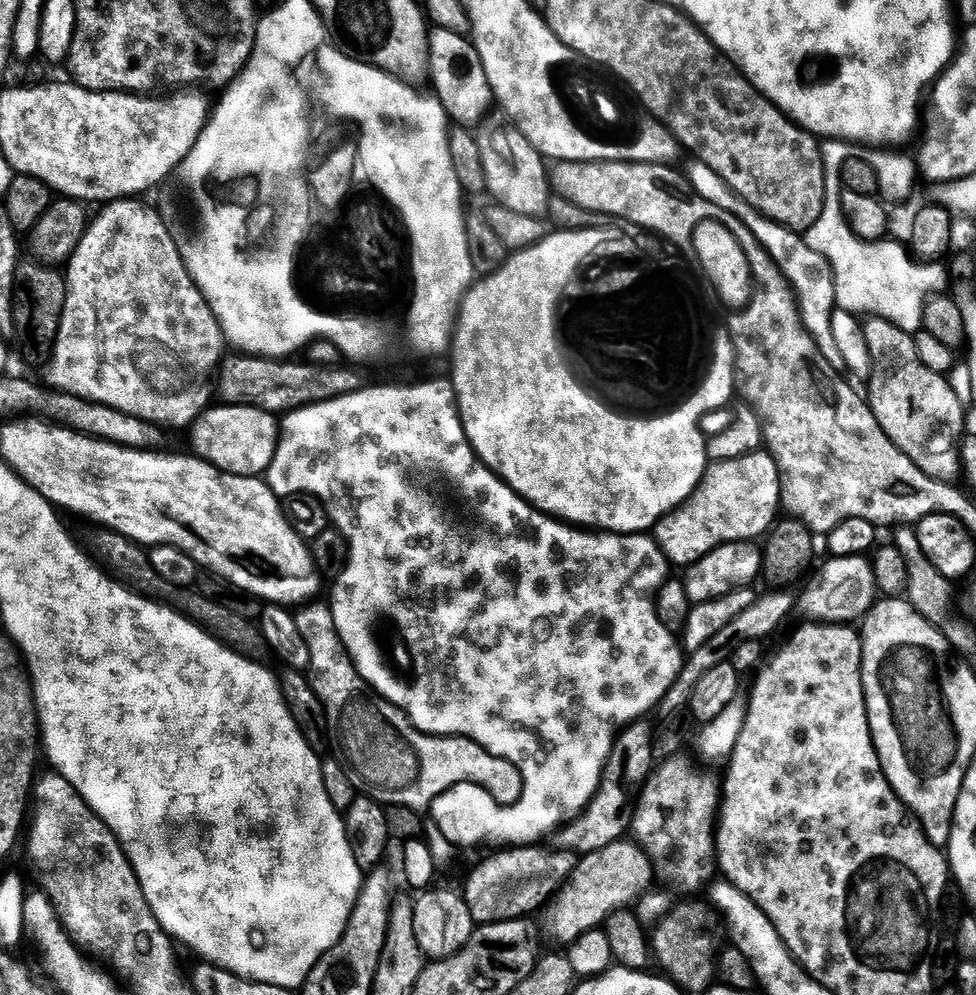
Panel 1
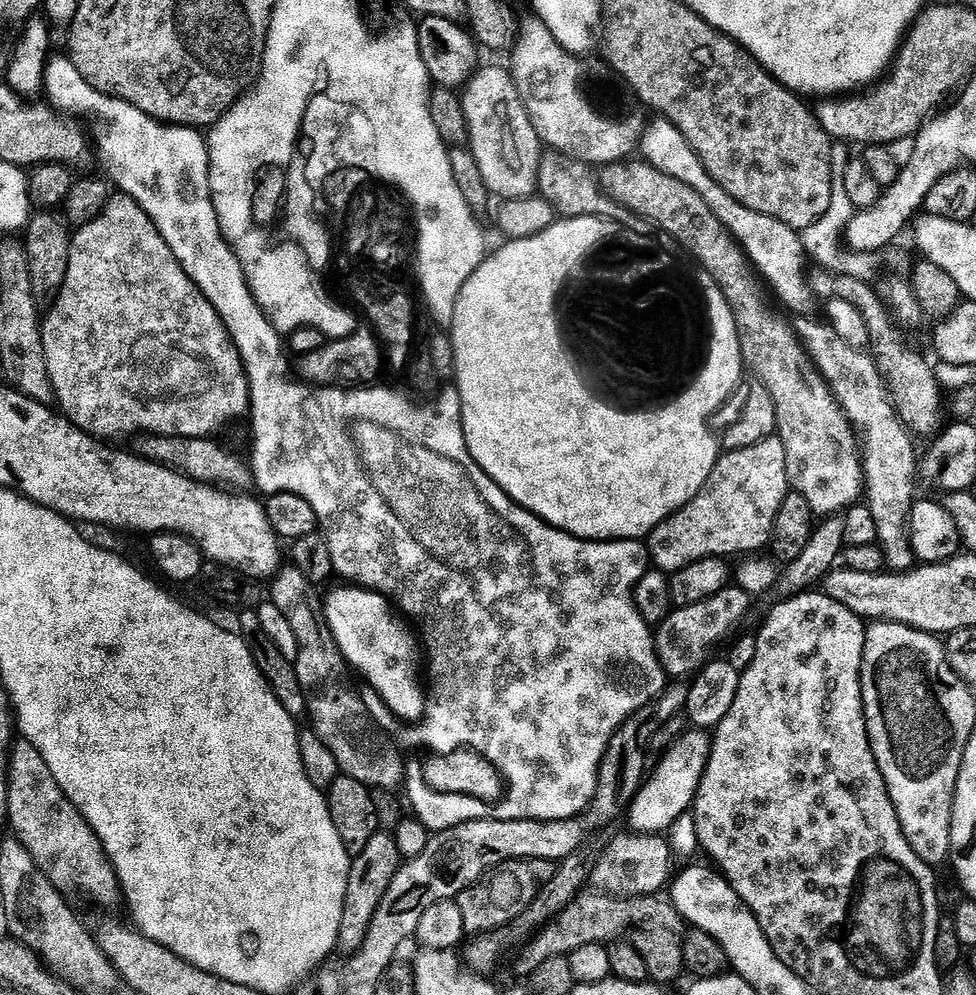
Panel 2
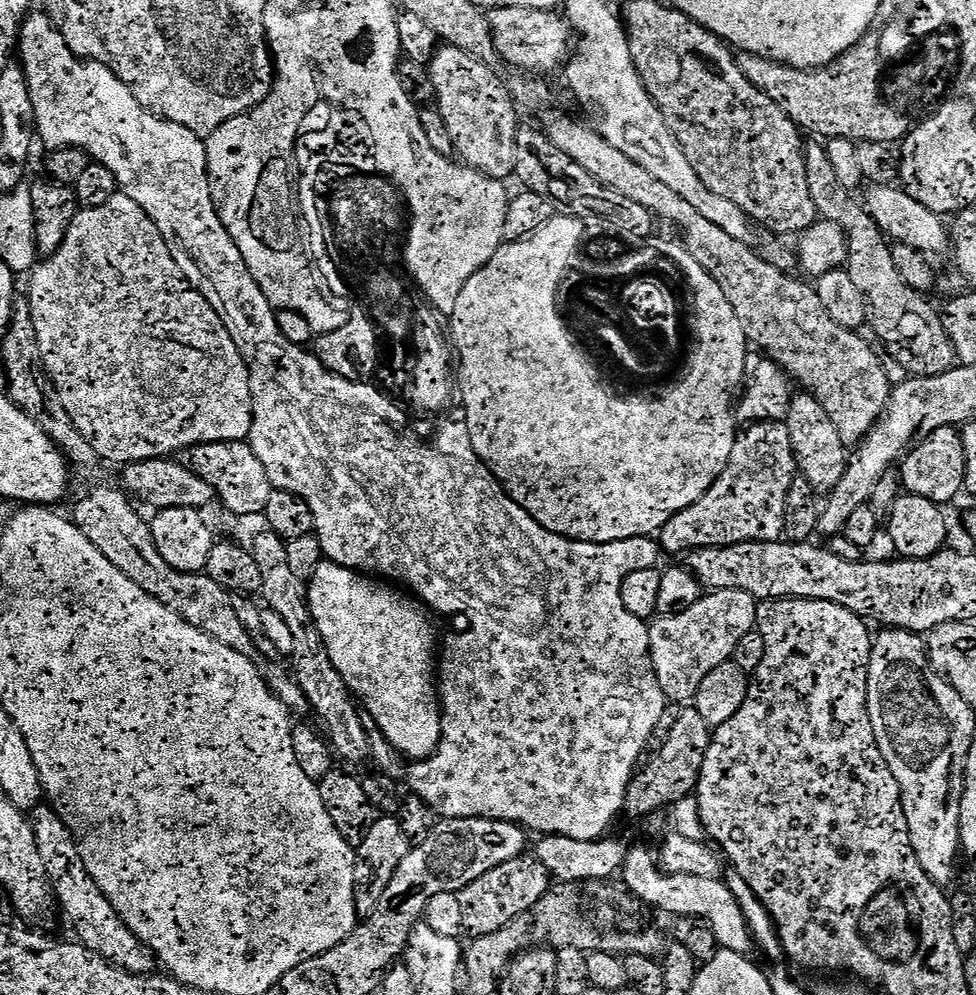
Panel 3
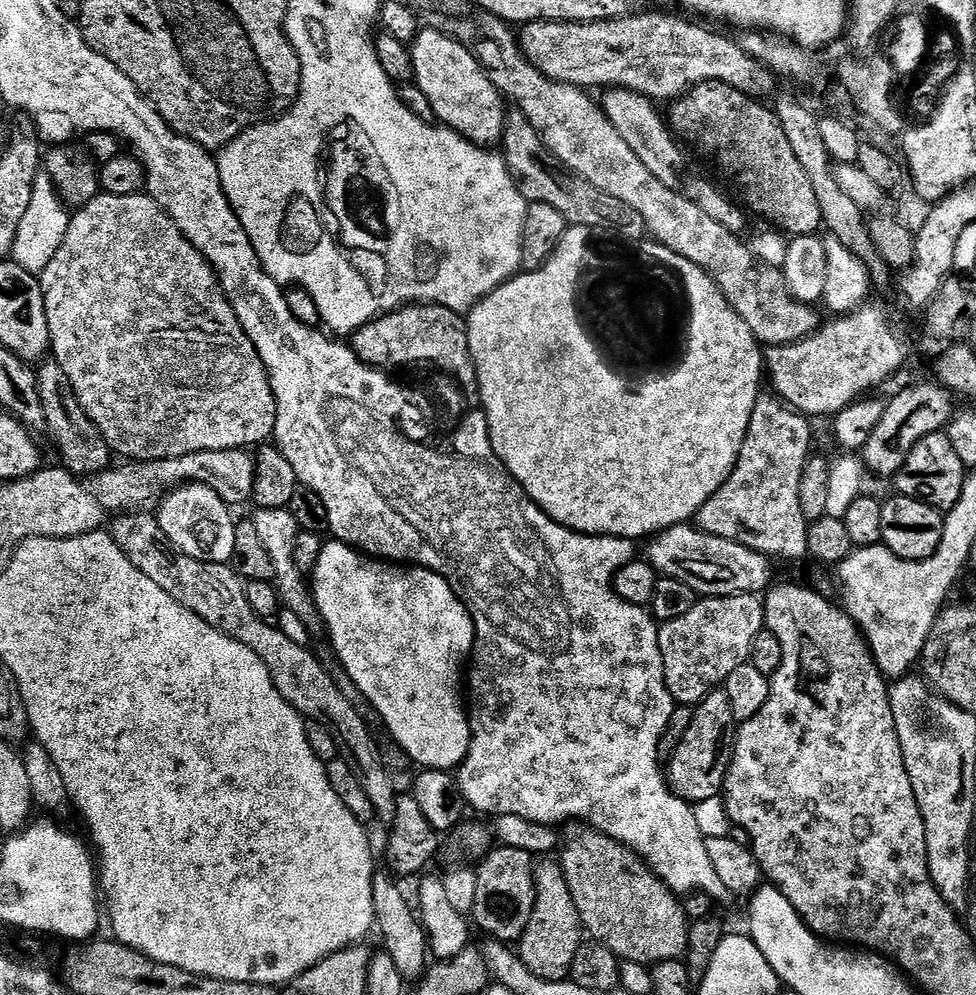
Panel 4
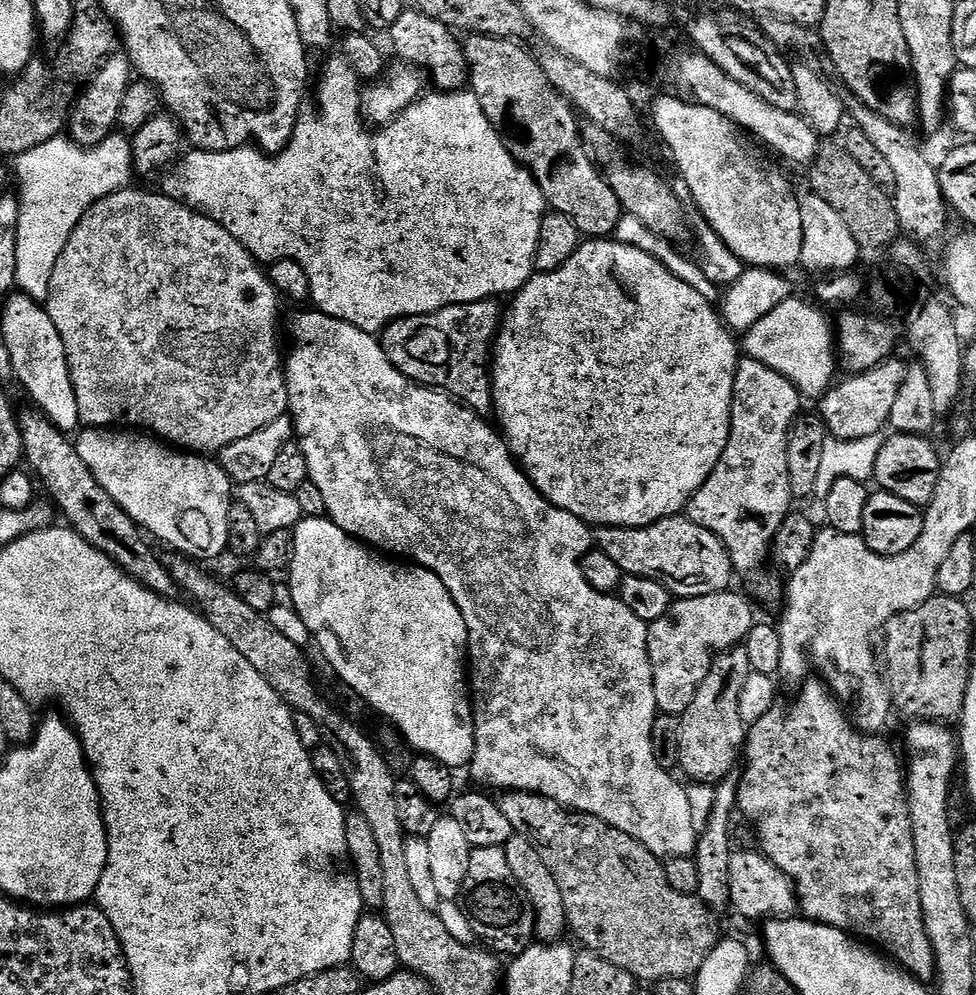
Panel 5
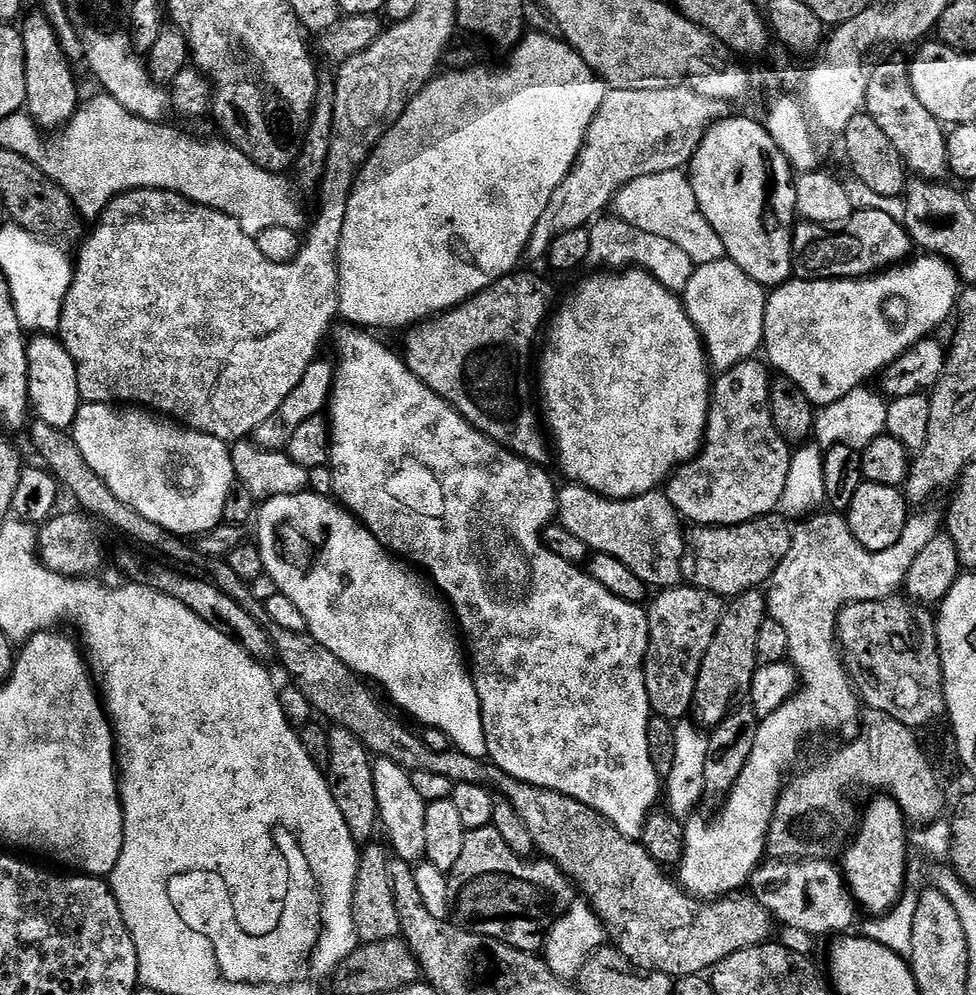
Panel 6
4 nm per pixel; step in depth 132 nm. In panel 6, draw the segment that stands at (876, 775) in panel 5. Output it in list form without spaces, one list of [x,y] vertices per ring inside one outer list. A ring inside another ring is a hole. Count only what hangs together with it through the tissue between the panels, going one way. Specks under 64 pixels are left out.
[[[883,794],[877,795],[865,807],[862,812],[862,819],[858,825],[858,831],[853,835],[850,843],[842,853],[842,871],[845,880],[848,881],[848,889],[852,891],[852,896],[856,899],[857,905],[872,914],[885,914],[891,911],[906,889],[904,879],[908,876],[908,828],[903,810],[898,806],[898,802],[891,796]]]

